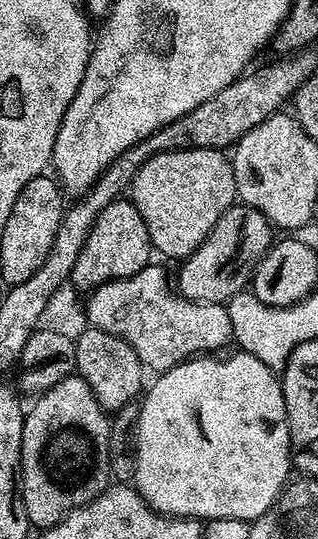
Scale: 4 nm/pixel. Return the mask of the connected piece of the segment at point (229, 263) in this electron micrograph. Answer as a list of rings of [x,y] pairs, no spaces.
[[[245,205],[231,206],[230,210],[220,217],[220,221],[216,221],[206,240],[187,259],[181,260],[179,267],[182,268],[178,271],[178,279],[176,275],[178,294],[185,299],[193,299],[196,303],[229,303],[232,296],[247,290],[252,279],[252,268],[270,250],[275,239],[275,228],[264,217],[264,213]]]

